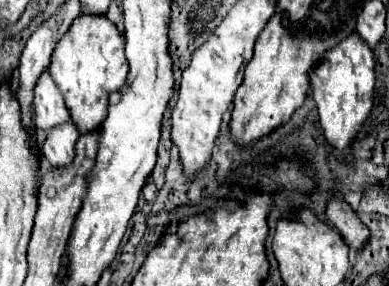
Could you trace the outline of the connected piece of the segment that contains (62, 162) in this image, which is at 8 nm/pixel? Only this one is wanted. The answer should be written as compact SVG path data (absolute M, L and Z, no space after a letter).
M68 120L64 126L60 126L60 130L52 130L52 134L48 134L48 138L42 146L42 154L50 162L52 168L66 168L72 164L74 144L76 144L78 136L80 134L78 134L78 130L74 130L72 120Z

